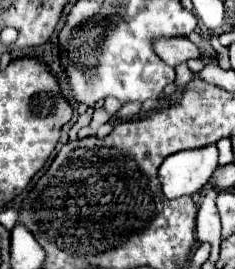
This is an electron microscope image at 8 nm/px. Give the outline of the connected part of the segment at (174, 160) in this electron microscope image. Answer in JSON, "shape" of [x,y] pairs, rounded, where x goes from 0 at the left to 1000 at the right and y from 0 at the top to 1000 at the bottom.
{"shape":[[[911,535],[843,558],[774,558],[715,580],[672,662],[706,736],[817,729],[843,714],[928,625],[928,550]]]}

